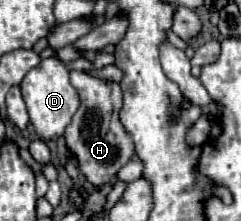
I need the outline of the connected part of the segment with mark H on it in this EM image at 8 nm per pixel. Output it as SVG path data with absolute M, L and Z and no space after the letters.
M71 71L71 85L77 89L81 105L73 115L73 121L65 129L65 141L67 147L75 153L81 173L99 187L113 181L117 171L135 155L135 143L119 121L119 111L123 107L123 89L119 83L93 77L85 71Z

